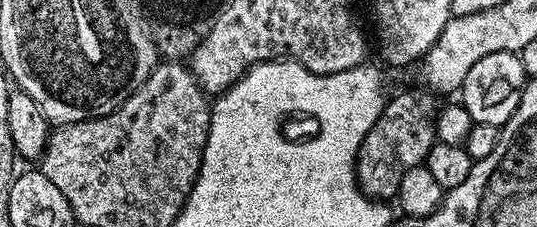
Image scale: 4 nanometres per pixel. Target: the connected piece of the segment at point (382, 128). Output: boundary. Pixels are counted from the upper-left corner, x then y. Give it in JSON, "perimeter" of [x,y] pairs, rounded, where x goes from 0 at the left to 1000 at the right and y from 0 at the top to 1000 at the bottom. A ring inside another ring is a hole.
{"perimeter":[[[756,392],[736,427],[728,423],[693,577],[678,595],[678,630],[667,656],[659,722],[659,767],[667,775],[667,815],[682,863],[698,877],[739,872],[752,753],[769,727],[788,722],[790,683],[812,626],[808,524],[819,463],[808,449],[806,405],[786,392]]]}

